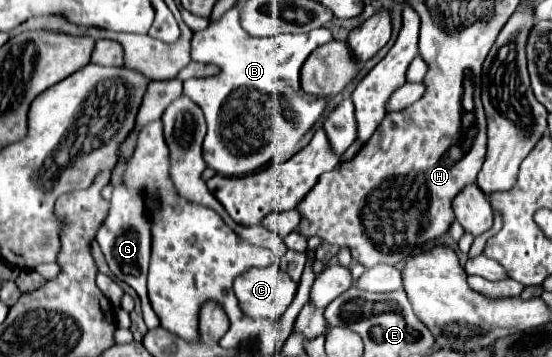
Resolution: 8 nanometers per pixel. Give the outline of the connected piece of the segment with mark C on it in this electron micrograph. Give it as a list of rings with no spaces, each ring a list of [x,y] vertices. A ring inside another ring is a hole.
[[[278,264],[248,268],[234,280],[234,294],[250,318],[276,320],[292,304],[296,288],[298,284]]]

